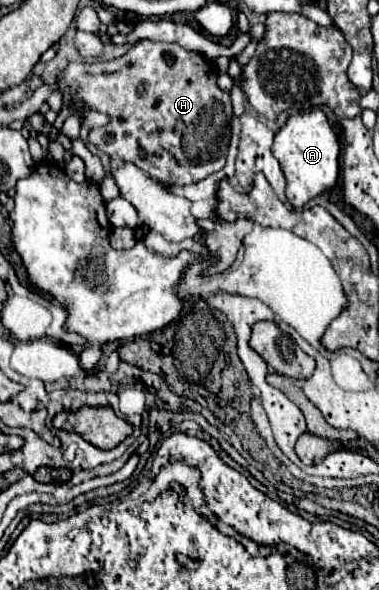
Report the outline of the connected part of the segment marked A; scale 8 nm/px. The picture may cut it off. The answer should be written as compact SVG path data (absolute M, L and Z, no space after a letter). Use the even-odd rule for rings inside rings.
M320 109L292 115L288 123L276 133L272 153L280 161L284 177L288 181L286 197L294 207L306 205L310 199L314 199L322 191L332 189L338 181L340 143L326 115Z

